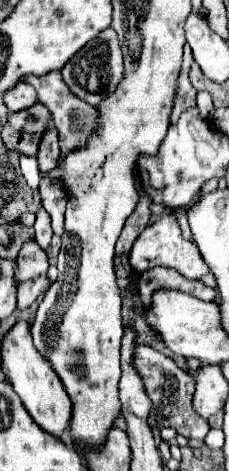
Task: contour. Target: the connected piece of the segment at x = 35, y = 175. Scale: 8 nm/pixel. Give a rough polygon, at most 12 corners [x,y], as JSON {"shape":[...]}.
{"shape":[[20,156],[20,170],[32,188],[40,184],[36,158]]}

